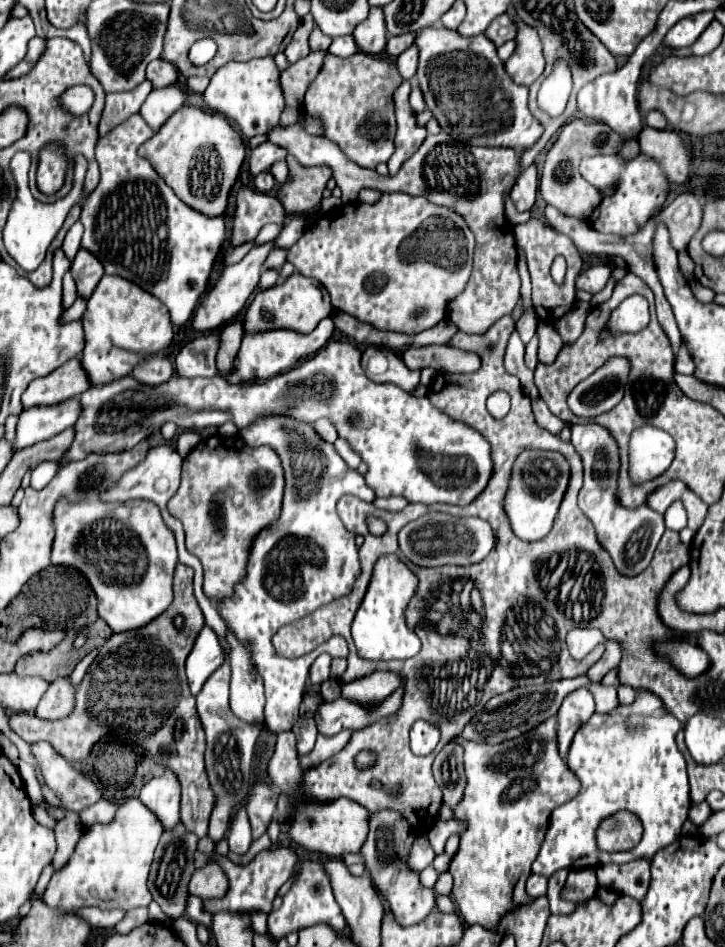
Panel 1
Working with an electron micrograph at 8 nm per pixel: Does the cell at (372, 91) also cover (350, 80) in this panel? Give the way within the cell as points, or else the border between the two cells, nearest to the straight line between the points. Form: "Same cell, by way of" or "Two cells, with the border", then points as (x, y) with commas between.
Same cell, by way of (361, 87)

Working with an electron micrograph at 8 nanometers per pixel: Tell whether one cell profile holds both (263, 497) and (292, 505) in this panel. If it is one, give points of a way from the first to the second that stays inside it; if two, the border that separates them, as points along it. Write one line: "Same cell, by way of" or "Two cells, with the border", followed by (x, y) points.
Two cells, with the border (246, 575), (251, 546), (256, 535), (280, 518), (285, 479), (280, 458), (274, 449), (268, 446), (249, 446), (238, 438)

